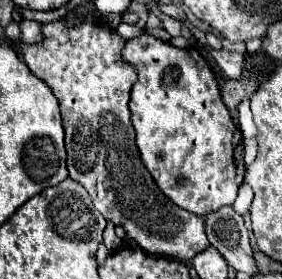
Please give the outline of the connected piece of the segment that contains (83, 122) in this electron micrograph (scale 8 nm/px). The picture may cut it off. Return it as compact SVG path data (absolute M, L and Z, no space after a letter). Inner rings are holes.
M66 17L58 21L50 21L42 25L42 41L34 45L16 43L16 53L24 59L30 71L48 83L58 99L62 125L66 131L66 151L68 151L68 173L74 181L78 181L92 197L94 207L114 225L122 225L130 239L134 239L146 253L164 255L180 261L190 261L196 253L204 251L210 243L206 239L202 217L184 211L174 205L170 199L162 197L164 193L156 187L152 175L144 167L140 159L140 151L136 147L136 131L130 121L130 89L138 81L138 73L134 67L126 65L122 59L122 47L126 39L120 37L116 29L100 21L82 21L74 27L66 23Z

